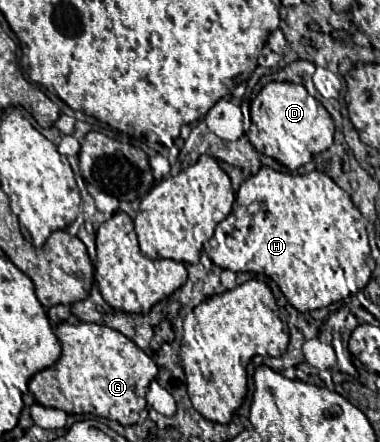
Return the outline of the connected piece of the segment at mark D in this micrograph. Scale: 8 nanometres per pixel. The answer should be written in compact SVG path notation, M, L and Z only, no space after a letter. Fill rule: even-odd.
M268 82L249 104L252 124L245 132L246 136L258 152L278 160L288 170L296 170L308 164L316 154L332 146L332 116L314 96L306 92L302 84Z

